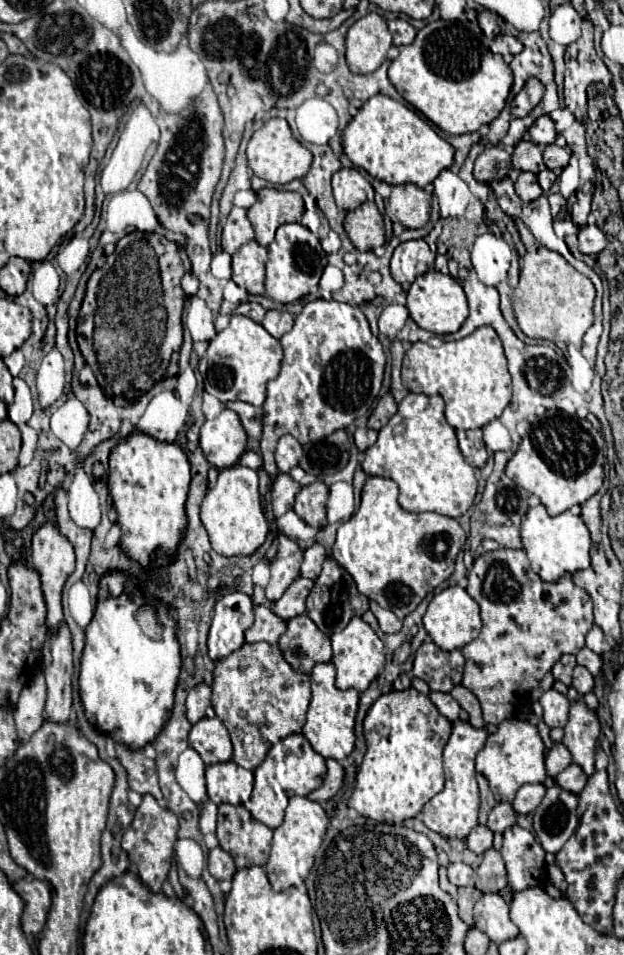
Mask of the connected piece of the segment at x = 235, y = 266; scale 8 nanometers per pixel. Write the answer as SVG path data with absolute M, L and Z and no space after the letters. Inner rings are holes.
M256 241L242 245L232 255L232 281L252 295L264 295L266 249Z

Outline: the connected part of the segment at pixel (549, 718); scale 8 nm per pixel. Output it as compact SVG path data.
M548 689L542 697L540 697L540 705L544 707L544 723L552 729L552 727L564 727L568 723L568 709L570 703L568 699L558 693L556 689Z

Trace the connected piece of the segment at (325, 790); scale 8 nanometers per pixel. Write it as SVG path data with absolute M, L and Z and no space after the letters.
M328 759L326 765L328 765L328 773L326 773L326 777L324 777L324 783L322 783L320 789L316 789L316 791L312 791L312 793L308 795L310 801L326 803L326 801L332 799L332 797L340 791L340 787L342 787L342 781L344 781L344 769L342 769L342 765L340 765L336 759Z

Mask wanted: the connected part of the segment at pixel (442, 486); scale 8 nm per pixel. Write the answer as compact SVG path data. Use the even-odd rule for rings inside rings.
M408 393L398 403L396 415L378 431L378 441L364 451L362 469L366 475L380 475L396 481L400 487L400 507L410 513L434 511L458 519L468 511L476 497L478 481L474 477L474 469L462 459L456 433L444 417L444 399L440 395L430 397L424 393Z

